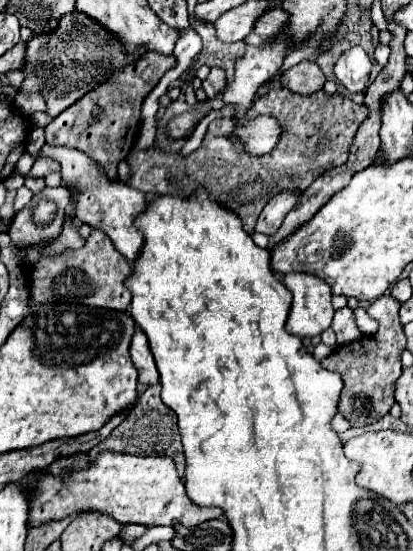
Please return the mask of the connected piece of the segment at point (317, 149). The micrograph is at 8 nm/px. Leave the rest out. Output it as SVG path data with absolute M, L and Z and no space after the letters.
M274 87L270 93L266 93L264 97L260 97L254 107L250 109L250 115L272 115L276 117L282 127L282 139L278 143L278 147L266 155L266 157L252 157L246 155L242 151L240 143L232 143L226 135L230 135L230 131L234 131L234 121L232 119L214 119L206 131L206 137L202 141L202 145L190 153L188 157L180 157L180 155L170 155L164 151L132 151L126 161L130 165L130 177L126 181L126 185L136 187L142 193L156 193L156 195L164 195L164 193L174 193L174 189L182 189L186 195L196 191L196 185L204 187L208 191L210 201L220 203L222 207L226 207L228 211L236 213L242 219L242 225L248 233L254 231L254 223L258 219L258 215L262 213L264 205L278 193L282 191L304 191L306 187L312 185L314 179L318 179L320 175L324 175L328 169L340 167L346 163L354 135L358 131L358 127L362 125L362 121L368 117L368 107L366 105L358 105L352 99L344 97L344 95L326 95L324 91L316 91L314 95L298 95L292 93L286 87Z

